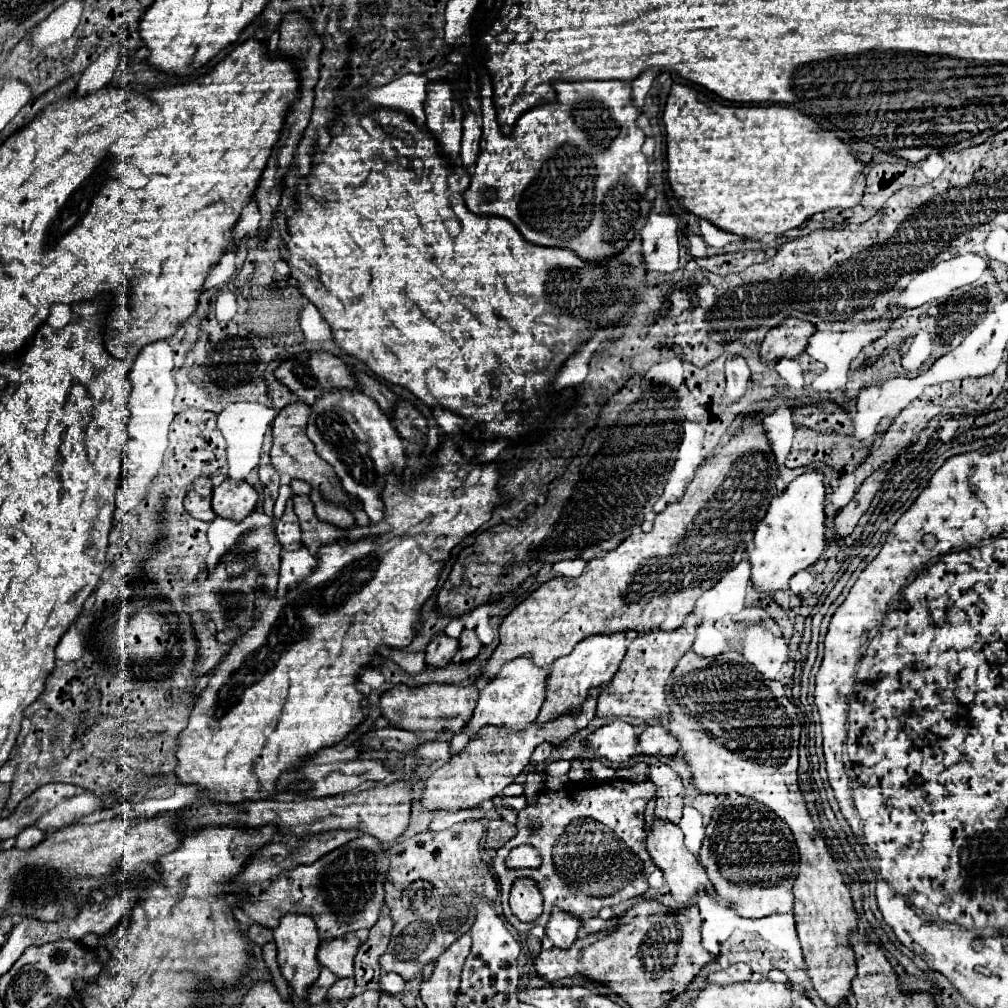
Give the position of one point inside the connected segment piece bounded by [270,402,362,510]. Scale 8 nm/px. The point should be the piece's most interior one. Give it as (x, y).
(293, 453)

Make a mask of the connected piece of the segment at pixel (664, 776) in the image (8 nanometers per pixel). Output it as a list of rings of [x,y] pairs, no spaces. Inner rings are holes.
[[[650,764],[648,766],[648,778],[656,784],[656,816],[678,822],[682,816],[682,806],[684,806],[684,786],[680,776],[668,766],[668,764]],[[680,804],[680,812],[676,806]]]

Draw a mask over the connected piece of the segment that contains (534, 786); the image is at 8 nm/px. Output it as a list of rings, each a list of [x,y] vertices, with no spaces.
[[[530,772],[528,778],[526,778],[526,784],[524,784],[524,794],[526,794],[528,804],[534,802],[534,798],[538,796],[538,792],[542,792],[542,780],[540,780],[540,774]]]

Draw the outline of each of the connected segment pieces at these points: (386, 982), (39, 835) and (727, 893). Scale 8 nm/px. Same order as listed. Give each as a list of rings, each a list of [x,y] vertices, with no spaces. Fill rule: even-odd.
[[[382,974],[380,978],[380,990],[386,992],[386,994],[402,994],[406,988],[406,982],[404,978],[400,978],[400,974]]]
[[[26,828],[20,832],[20,836],[22,836],[22,848],[32,848],[44,840],[44,832],[38,828]]]
[[[748,798],[724,800],[706,826],[700,860],[716,894],[730,902],[742,918],[764,918],[774,912],[792,912],[792,886],[798,876],[798,850],[790,828],[764,804]]]

